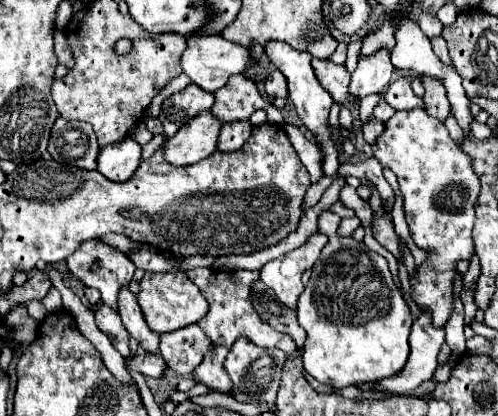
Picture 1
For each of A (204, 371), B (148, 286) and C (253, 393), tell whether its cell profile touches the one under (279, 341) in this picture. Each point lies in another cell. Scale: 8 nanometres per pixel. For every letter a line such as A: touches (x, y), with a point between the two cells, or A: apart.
A: touches (222, 345)
B: touches (200, 292)
C: touches (257, 344)

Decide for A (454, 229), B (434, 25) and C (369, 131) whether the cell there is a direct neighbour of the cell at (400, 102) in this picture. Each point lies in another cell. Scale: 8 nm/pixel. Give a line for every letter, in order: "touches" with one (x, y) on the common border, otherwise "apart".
A: touches (410, 109)
B: apart
C: apart

